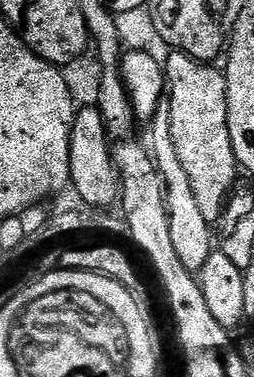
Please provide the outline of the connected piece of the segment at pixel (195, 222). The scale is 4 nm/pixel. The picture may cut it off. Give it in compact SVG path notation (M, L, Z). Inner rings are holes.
M164 97L156 109L156 113L149 122L151 136L146 136L145 142L150 150L153 161L157 165L159 175L163 179L163 188L167 194L167 212L169 213L169 233L173 240L173 250L177 257L181 257L181 265L193 273L198 273L209 261L213 250L213 224L205 221L201 208L193 198L193 189L189 185L189 176L177 157L177 148L173 146L173 133L171 132L171 110L169 99Z

